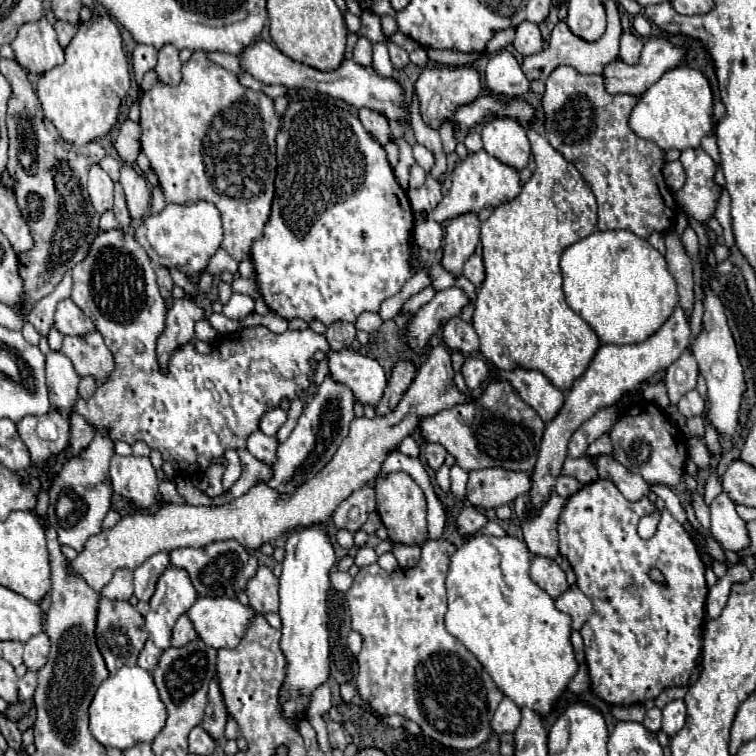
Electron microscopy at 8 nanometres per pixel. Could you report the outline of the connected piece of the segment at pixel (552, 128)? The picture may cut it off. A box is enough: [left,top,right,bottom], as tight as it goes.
[542,65,676,239]

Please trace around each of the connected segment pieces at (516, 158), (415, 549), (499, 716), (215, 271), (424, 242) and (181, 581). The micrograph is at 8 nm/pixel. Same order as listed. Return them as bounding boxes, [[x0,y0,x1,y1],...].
[[482,117,530,171],[392,545,420,569],[492,697,520,733],[202,249,238,275],[414,217,444,251],[146,567,198,651]]

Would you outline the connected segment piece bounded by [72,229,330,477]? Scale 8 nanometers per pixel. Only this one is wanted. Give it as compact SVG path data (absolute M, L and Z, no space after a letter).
M120 229L100 233L90 245L88 257L72 269L72 279L72 301L86 315L90 315L90 319L94 319L116 359L110 379L98 387L94 397L78 399L74 409L96 429L110 427L114 441L126 441L130 445L144 441L150 449L158 449L164 461L170 461L172 467L184 477L200 477L198 473L204 473L212 459L224 457L226 449L246 449L246 439L258 431L260 417L278 407L282 399L300 397L310 387L312 375L304 375L304 369L310 371L314 353L318 349L324 353L330 349L326 337L314 333L312 329L274 333L262 325L256 325L224 335L210 355L200 355L196 351L190 353L190 343L178 347L178 351L170 357L168 373L162 375L156 361L156 339L164 329L166 313L150 313L152 305L162 301L162 295L156 285L152 261L138 241Z

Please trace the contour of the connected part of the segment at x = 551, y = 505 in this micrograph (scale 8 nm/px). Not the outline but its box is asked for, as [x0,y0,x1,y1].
[522,493,566,559]

